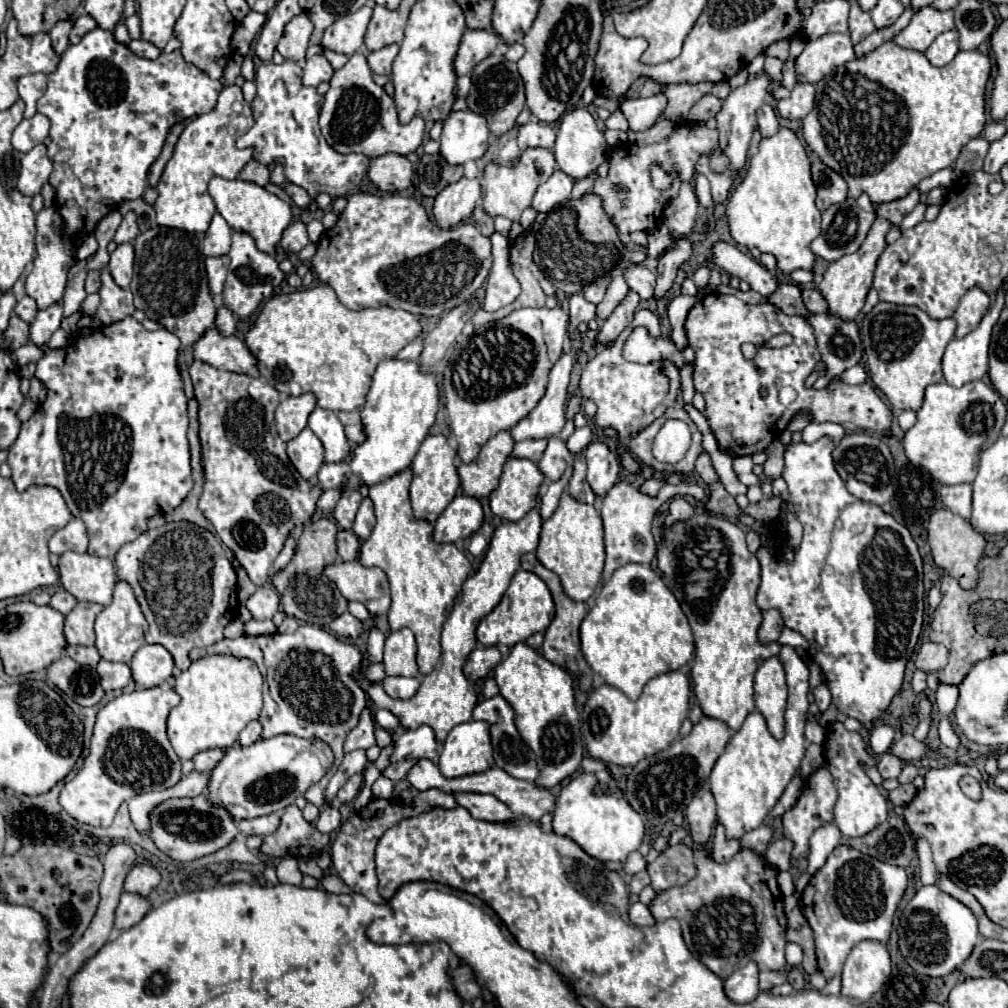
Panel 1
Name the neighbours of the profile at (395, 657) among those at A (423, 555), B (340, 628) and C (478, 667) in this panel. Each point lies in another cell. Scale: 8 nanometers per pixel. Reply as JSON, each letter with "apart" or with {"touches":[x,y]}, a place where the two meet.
{"A":{"touches":[415,643]},"B":"apart","C":"apart"}

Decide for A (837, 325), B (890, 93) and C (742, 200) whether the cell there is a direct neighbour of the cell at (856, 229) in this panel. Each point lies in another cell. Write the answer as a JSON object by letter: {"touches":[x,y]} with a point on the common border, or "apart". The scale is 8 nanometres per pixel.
{"A":"apart","B":{"touches":[864,194]},"C":{"touches":[815,237]}}

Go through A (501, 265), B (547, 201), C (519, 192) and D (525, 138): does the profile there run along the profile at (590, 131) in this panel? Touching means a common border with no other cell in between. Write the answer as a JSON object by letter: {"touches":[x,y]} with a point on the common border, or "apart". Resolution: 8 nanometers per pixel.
{"A":"apart","B":{"touches":[566,174]},"C":{"touches":[554,158]},"D":{"touches":[555,138]}}

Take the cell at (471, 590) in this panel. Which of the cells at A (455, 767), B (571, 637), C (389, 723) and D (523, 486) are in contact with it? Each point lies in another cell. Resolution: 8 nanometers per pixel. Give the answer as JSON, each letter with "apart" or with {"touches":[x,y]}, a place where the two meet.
{"A":{"touches":[454,727]},"B":{"touches":[522,555]},"C":{"touches":[393,713]},"D":{"touches":[520,517]}}

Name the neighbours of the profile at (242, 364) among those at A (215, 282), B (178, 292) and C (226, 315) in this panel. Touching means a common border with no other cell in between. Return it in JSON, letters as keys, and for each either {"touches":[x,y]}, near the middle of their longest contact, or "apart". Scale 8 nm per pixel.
{"A":"apart","B":{"touches":[197,339]},"C":{"touches":[223,332]}}

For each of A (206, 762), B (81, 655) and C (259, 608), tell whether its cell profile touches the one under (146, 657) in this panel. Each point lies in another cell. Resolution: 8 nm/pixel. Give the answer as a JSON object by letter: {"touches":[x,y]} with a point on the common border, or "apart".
{"A":"apart","B":"apart","C":"apart"}

